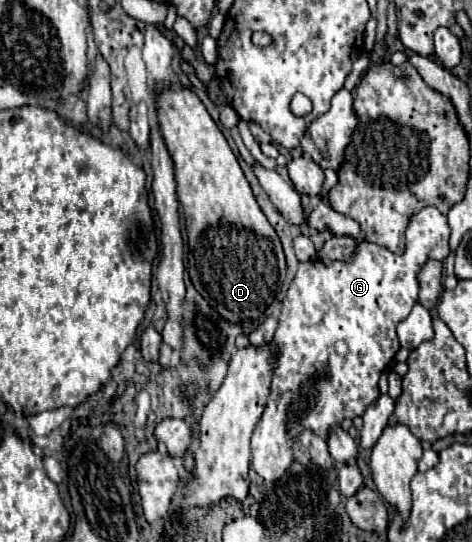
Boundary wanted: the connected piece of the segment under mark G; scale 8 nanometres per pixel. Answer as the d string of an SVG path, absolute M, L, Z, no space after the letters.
M426 207L422 209L420 213L416 213L412 219L410 219L410 225L406 229L406 251L404 255L394 255L390 253L388 249L376 245L376 243L368 243L368 241L362 241L358 243L356 247L356 253L352 255L350 261L332 261L330 265L324 265L320 259L318 261L308 261L308 263L300 263L298 267L298 273L282 301L282 315L278 319L278 329L274 333L274 347L272 347L272 361L274 361L274 371L272 371L272 385L270 385L270 395L268 395L268 405L264 409L264 415L260 419L260 427L256 425L254 429L254 435L252 435L252 469L266 481L266 483L274 483L276 479L282 479L288 469L292 467L294 463L294 441L300 437L300 433L304 431L312 431L316 435L320 435L322 439L328 439L330 435L330 429L340 425L346 417L348 419L354 419L358 415L364 413L364 409L380 395L378 391L378 379L380 379L380 373L384 371L384 367L394 359L394 355L398 353L400 345L398 345L398 337L396 337L396 325L408 317L408 313L412 311L412 307L418 303L418 293L420 293L420 283L418 283L418 273L420 273L420 267L430 261L430 259L436 259L436 261L444 261L446 255L448 255L448 237L450 237L450 227L448 227L448 221L446 221L446 215L438 213L436 207Z

